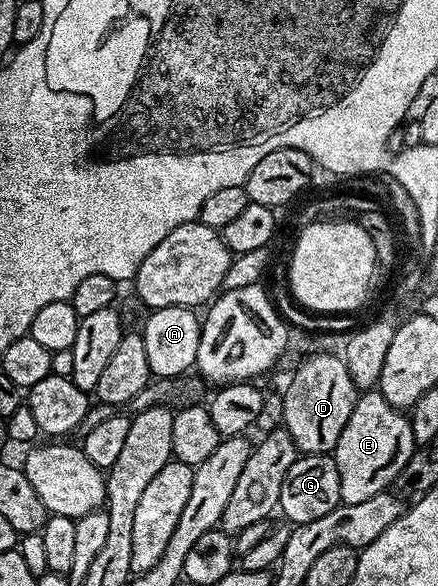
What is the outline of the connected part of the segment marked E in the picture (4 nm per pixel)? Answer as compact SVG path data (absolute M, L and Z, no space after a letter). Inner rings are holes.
M362 391L331 453L339 470L341 503L367 502L367 498L375 498L375 494L386 491L399 470L407 466L414 447L408 415L402 409L391 406L391 402L387 402L380 391Z

